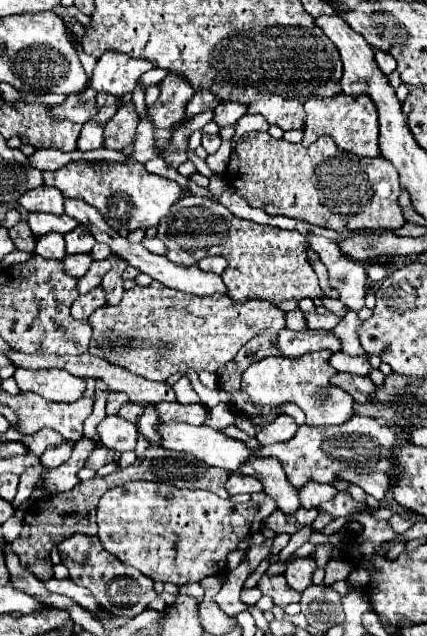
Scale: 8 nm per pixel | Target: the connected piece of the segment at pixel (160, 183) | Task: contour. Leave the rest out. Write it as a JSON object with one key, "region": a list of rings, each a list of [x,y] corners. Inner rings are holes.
{"region":[[[134,159],[128,163],[108,163],[102,167],[94,167],[84,161],[68,163],[58,171],[44,171],[44,185],[56,185],[64,197],[90,203],[100,211],[106,223],[114,227],[114,231],[122,227],[128,231],[158,227],[160,219],[164,219],[172,211],[174,203],[178,203],[182,197],[182,187],[176,181],[148,173],[144,165],[136,163]]]}

